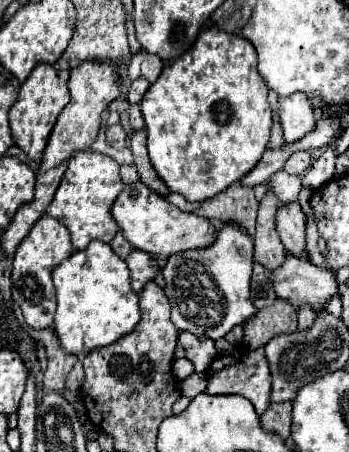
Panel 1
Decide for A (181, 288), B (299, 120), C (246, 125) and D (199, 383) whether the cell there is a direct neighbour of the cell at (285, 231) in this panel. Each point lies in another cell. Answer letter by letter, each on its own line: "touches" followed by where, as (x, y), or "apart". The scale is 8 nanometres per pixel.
A: apart
B: apart
C: apart
D: apart

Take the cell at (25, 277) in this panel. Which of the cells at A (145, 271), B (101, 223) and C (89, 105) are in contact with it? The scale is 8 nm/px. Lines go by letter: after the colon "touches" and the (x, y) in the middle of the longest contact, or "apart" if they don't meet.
A: apart
B: touches (65, 226)
C: touches (29, 231)

